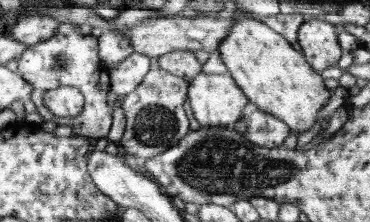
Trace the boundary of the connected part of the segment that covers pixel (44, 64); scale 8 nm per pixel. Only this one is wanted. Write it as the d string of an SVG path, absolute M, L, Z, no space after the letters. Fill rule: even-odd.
M62 23L52 38L37 45L28 45L17 61L17 73L33 86L31 99L36 105L36 112L46 121L55 121L58 126L72 126L73 136L91 141L106 137L113 121L113 108L108 106L107 101L111 90L109 69L100 60L98 49L98 38L94 35L80 33L79 25ZM60 86L76 87L85 98L82 110L75 117L53 115L44 104L45 94Z

